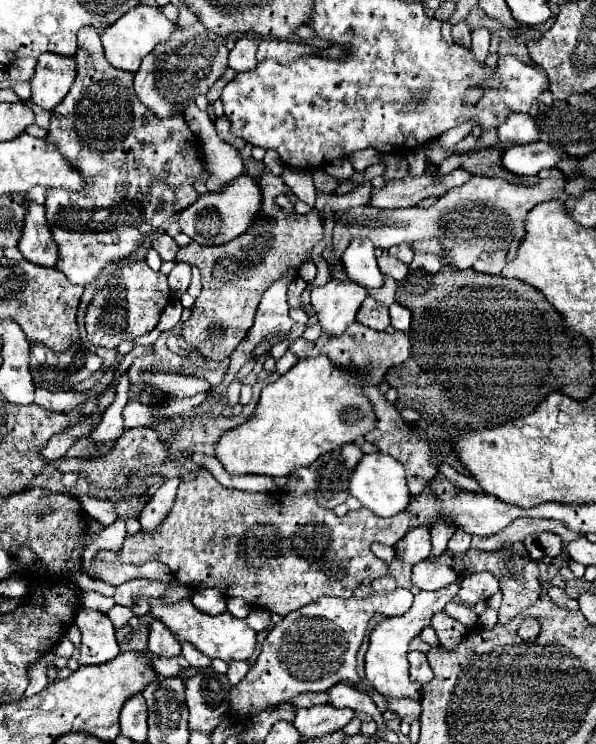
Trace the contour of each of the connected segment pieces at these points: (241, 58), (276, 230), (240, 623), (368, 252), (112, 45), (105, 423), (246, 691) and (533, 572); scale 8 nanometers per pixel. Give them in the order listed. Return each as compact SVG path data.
M242 37L236 41L234 49L230 51L230 57L228 57L228 65L234 69L234 71L246 71L246 69L252 69L256 65L256 49L258 49L258 39L254 37Z
M264 169L260 187L264 193L264 207L248 233L240 235L228 245L216 247L204 247L192 241L190 245L180 247L174 259L196 265L202 275L202 295L196 299L192 317L182 327L182 339L190 349L196 349L202 357L214 361L224 361L232 355L234 347L244 339L246 331L254 323L254 313L262 293L290 269L298 269L306 261L308 251L312 251L324 237L322 217L318 211L298 215L296 211L280 209L276 205L274 197L290 191L282 177L276 177Z
M152 599L150 613L152 617L168 625L168 629L178 637L178 641L194 643L210 659L248 661L256 651L256 631L244 619L234 617L230 611L224 611L220 615L208 615L198 611L190 601L178 601L172 605L166 605L160 599Z
M352 239L342 255L342 263L346 267L346 273L356 279L362 287L382 287L384 275L378 269L374 245L370 239Z
M136 5L136 9L130 9L124 17L120 17L120 21L112 23L110 27L104 29L102 33L102 45L104 45L104 53L106 59L110 61L110 65L114 65L116 69L124 69L124 71L138 71L142 59L152 53L152 49L164 41L168 41L172 37L172 33L176 31L176 23L172 23L162 11L160 7L146 7L146 5Z
M126 372L120 379L118 384L118 393L116 393L116 399L114 403L104 411L102 415L102 421L98 423L98 427L92 431L90 435L90 447L96 447L96 449L102 449L102 447L108 447L112 445L124 431L124 417L122 417L122 409L124 405L128 403L128 393L130 376Z
M394 589L386 595L370 595L368 599L320 597L296 613L286 615L282 623L270 629L262 651L246 677L230 689L232 715L252 717L268 707L286 703L300 693L328 691L340 681L350 681L360 687L360 691L364 691L356 673L356 653L362 645L368 621L378 611L388 617L404 615L410 605L412 593L408 589Z
M514 545L508 549L496 551L496 559L488 557L494 553L484 551L472 551L472 571L490 571L500 581L500 591L504 595L502 607L498 609L498 623L512 621L518 613L532 607L540 597L540 569L532 557L528 557L528 551L524 545Z

